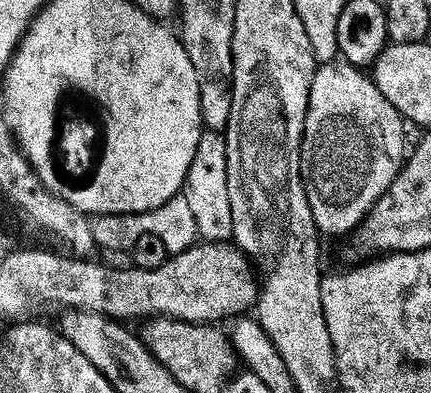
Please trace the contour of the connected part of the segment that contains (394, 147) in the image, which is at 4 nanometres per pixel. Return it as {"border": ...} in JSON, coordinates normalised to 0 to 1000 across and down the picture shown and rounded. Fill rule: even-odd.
{"border":[[[803,155],[747,160],[738,168],[722,206],[703,328],[698,448],[708,463],[712,511],[722,522],[722,552],[731,552],[731,573],[747,601],[807,601],[821,578],[847,560],[847,545],[863,532],[870,511],[889,501],[944,402],[940,323],[942,305],[930,300],[916,267],[907,267],[907,257],[879,237],[863,198],[845,178]]]}

